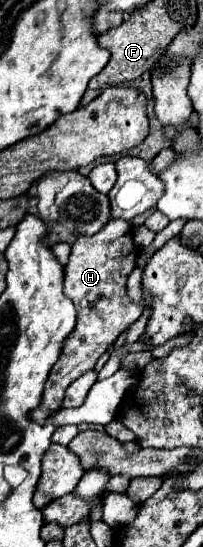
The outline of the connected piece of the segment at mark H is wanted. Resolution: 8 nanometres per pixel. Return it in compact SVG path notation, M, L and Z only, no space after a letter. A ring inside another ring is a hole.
M111 219L99 233L91 237L79 237L79 241L71 245L69 263L65 265L63 293L73 301L77 309L77 327L65 341L63 355L47 377L41 407L31 413L31 419L37 423L43 423L47 415L61 409L65 389L77 377L91 371L97 359L109 349L109 345L141 317L143 309L125 295L125 283L129 273L135 269L137 253L139 249L133 245L131 227L123 219Z

